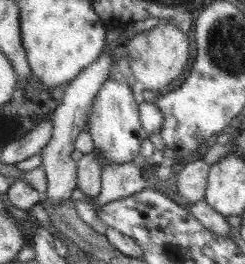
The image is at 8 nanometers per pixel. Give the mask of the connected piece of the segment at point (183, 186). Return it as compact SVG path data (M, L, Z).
M203 160L186 163L175 175L178 192L191 203L204 200L210 170L211 166Z

